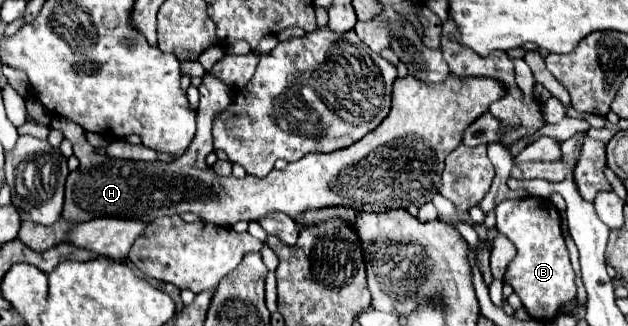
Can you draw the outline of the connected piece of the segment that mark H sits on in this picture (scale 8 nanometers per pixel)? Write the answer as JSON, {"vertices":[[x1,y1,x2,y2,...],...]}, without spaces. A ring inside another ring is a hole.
{"vertices":[[205,74,199,86,199,94,201,94,201,102,199,102,199,112,197,112,195,140,185,150,185,154,173,162,133,162,133,160,119,160,119,158,99,154,85,140,85,130,81,126,61,116,53,116,51,128,57,128,63,132,63,136,73,144,73,154,79,158,79,164,81,164,77,172,71,172,67,176,63,218,67,222,85,222,97,216,117,216,117,218,127,218,127,220,153,222,157,216,193,212,205,222,219,224,219,226,233,226,239,220,257,222,267,212,275,212,275,210,285,212,287,216,293,218,305,210,319,210,319,208,339,206,339,204,347,208,357,208,363,212,385,212,391,208,409,208,411,204,421,206,439,192,445,156,461,144,465,128,471,122,475,122,481,114,485,114,489,104,499,100,505,94,505,88,501,88,497,80,485,80,485,78,457,80,457,76,453,74,449,74,449,80,445,80,445,84,421,84,419,80,413,80,411,76,399,78,393,84,393,104,391,104,389,116,373,132,357,140,357,144,351,144,341,150,333,150,329,154,303,156,297,162,289,162,283,170,271,170,263,178,253,178,253,176,221,178,203,162,203,152,209,152,209,150,201,148,201,140,211,140,213,116,221,112,221,108,229,106,231,88,225,82,221,82,217,76]]}

